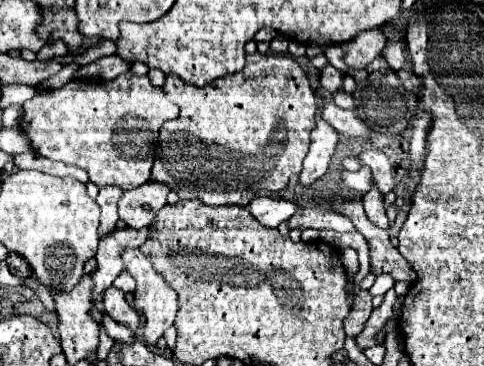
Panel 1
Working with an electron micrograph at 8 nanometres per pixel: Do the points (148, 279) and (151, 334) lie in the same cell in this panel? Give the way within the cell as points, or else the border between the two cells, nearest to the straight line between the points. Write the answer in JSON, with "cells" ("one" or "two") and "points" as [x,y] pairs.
{"cells":"one","points":[[150,307]]}

